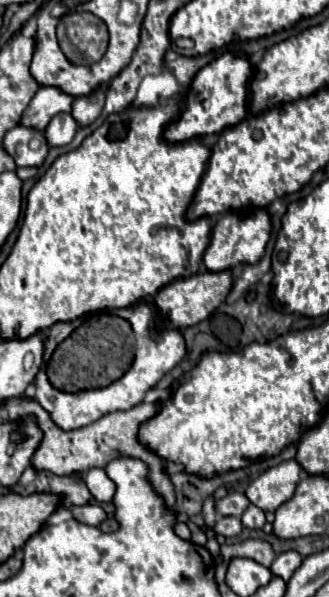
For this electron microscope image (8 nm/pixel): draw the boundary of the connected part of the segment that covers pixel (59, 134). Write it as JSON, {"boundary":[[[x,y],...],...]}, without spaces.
{"boundary":[[[56,114],[44,130],[48,146],[66,146],[72,142],[78,130],[76,120],[70,114]]]}

